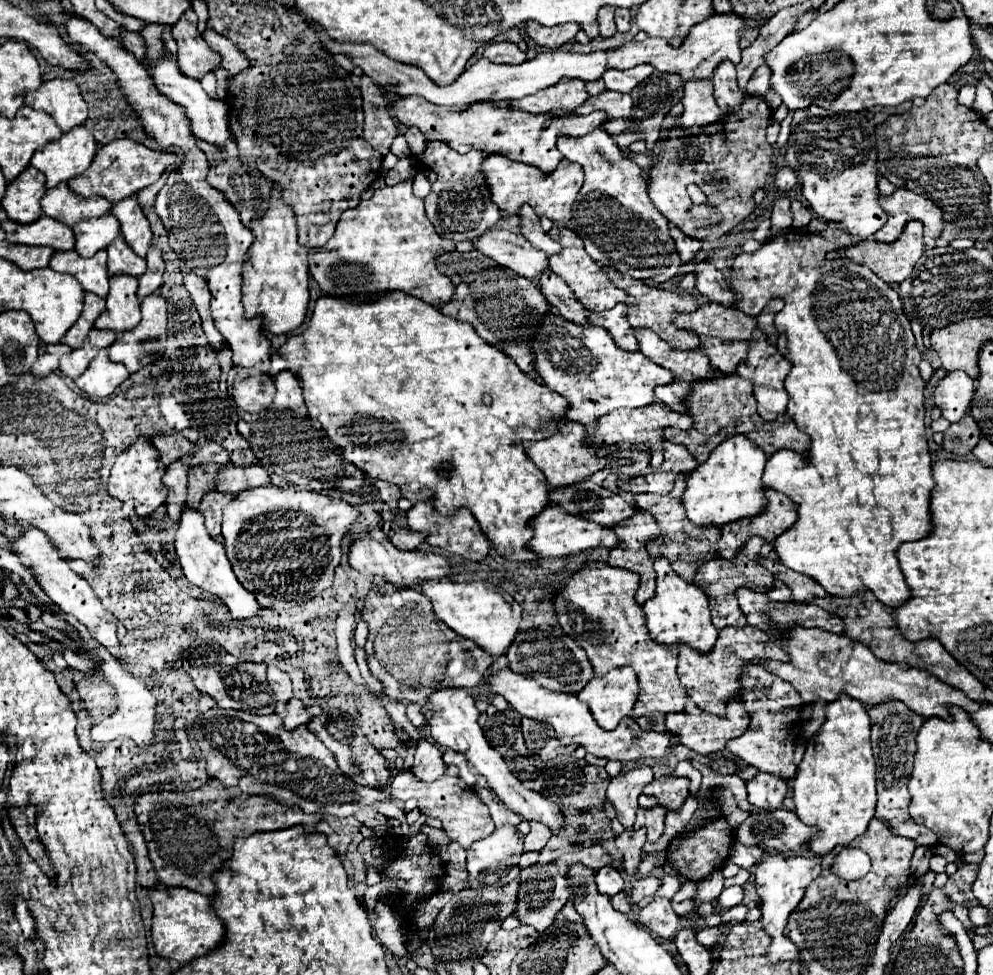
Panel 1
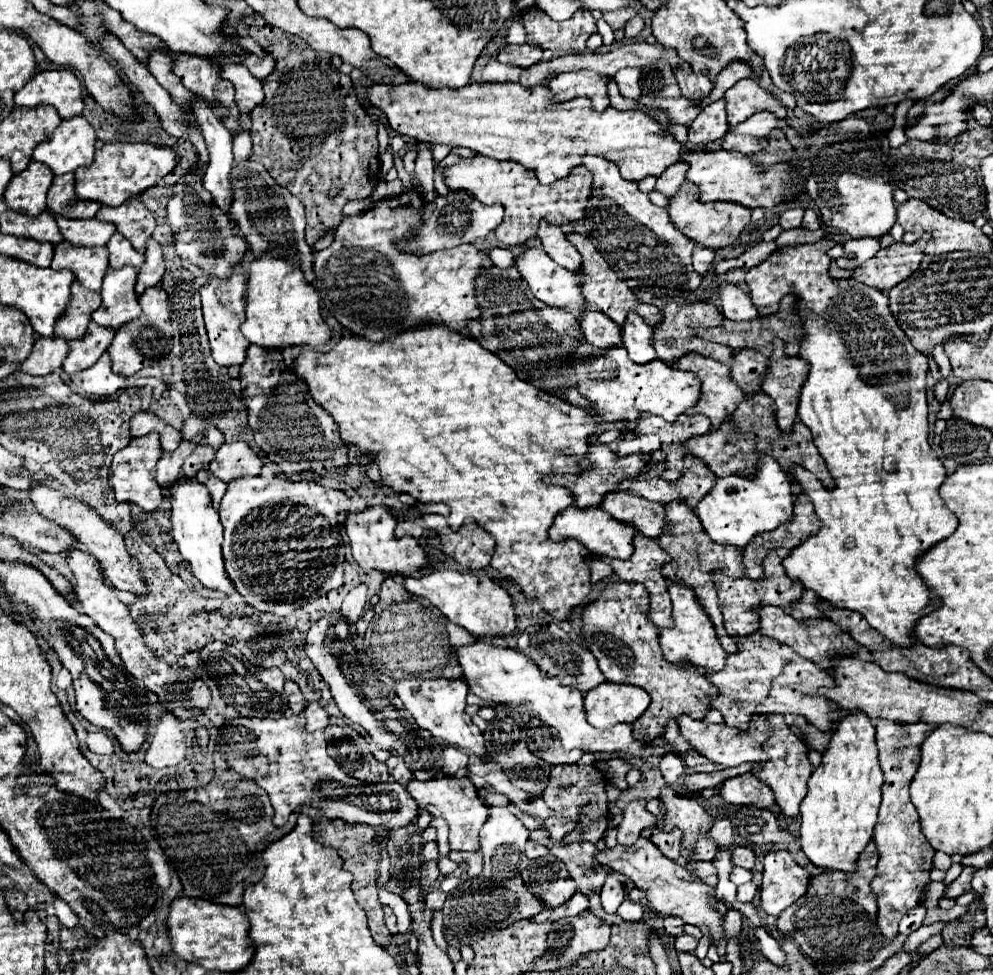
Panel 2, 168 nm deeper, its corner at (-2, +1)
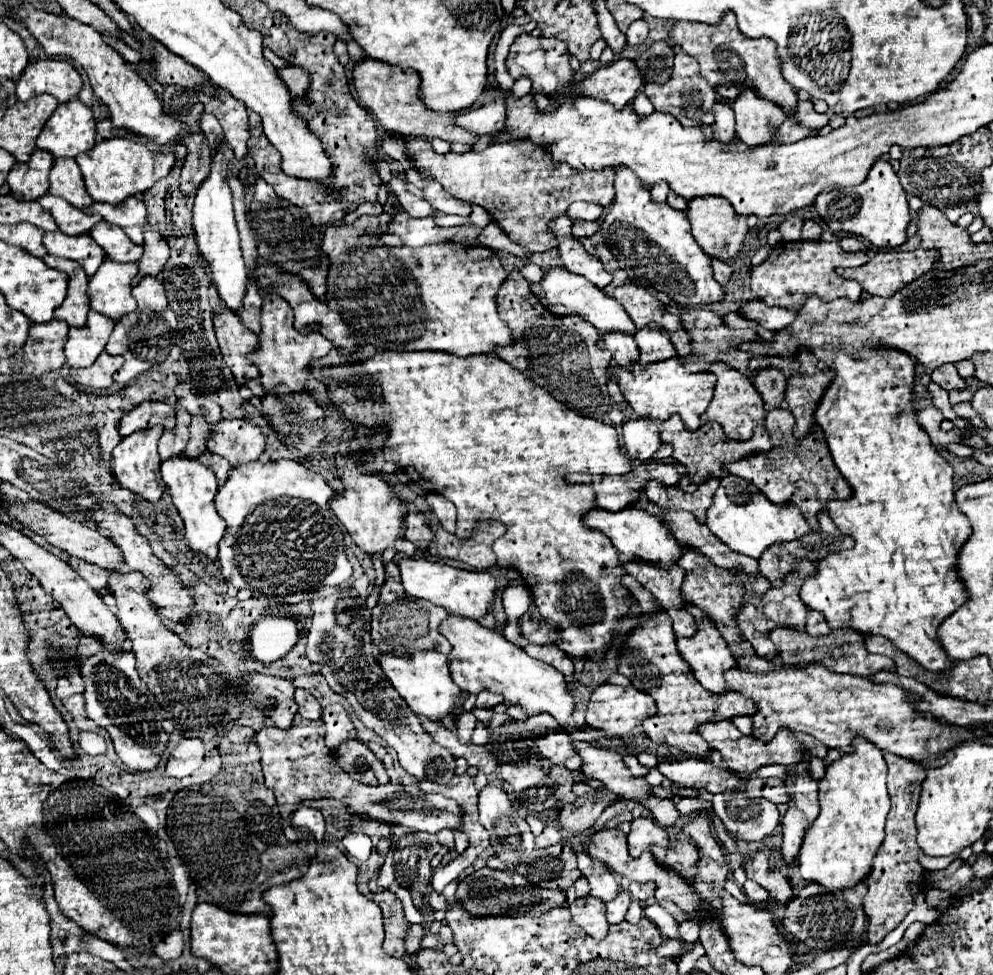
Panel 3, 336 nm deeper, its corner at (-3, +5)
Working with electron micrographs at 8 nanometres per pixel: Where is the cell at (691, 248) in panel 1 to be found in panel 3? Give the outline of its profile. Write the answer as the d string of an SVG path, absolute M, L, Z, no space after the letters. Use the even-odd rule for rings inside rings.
M711 261L713 265L713 273L715 273L715 279L721 283L721 285L727 285L727 281L731 279L733 275L733 267L723 263L723 261Z

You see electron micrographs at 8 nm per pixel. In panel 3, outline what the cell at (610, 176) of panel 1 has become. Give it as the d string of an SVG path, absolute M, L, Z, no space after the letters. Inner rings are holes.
M613 169L617 171L617 183L615 183L615 203L609 207L607 215L599 221L599 231L591 237L595 243L605 243L611 253L615 255L615 261L621 265L625 273L629 273L629 279L645 289L655 289L661 293L667 293L675 303L679 305L711 305L721 303L725 299L723 287L713 279L711 259L703 253L703 249L695 243L691 235L689 219L683 211L677 211L669 207L667 203L653 203L649 199L647 187L633 175L631 169Z

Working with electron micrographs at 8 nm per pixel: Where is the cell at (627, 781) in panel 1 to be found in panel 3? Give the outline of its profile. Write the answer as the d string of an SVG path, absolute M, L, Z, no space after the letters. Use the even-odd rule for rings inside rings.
M645 817L631 821L631 833L627 835L627 839L629 839L629 855L631 857L641 857L641 853L645 849L649 849L651 845L669 847L669 843L671 843L665 829Z

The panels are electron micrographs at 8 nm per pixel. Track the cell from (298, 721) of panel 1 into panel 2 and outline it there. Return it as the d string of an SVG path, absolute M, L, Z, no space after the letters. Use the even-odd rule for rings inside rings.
M308 703L304 709L306 731L314 733L316 729L324 729L328 725L328 713L318 703Z

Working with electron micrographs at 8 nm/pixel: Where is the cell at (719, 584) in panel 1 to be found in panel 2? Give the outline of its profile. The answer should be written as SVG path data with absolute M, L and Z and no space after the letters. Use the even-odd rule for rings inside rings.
M776 549L770 551L764 559L764 579L750 579L750 577L728 577L722 571L712 571L710 577L716 585L718 599L720 599L720 611L724 615L724 629L730 637L736 635L750 635L758 631L758 609L760 605L778 605L786 609L790 603L798 601L802 595L800 581L794 581L786 575L782 567L782 557L788 555L788 549Z

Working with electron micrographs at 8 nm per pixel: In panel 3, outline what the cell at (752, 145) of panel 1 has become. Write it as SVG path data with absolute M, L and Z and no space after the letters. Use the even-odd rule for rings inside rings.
M697 197L689 201L687 217L691 221L695 241L709 257L721 261L733 261L739 255L749 227L747 227L747 217L737 215L735 209L729 205L729 201L725 201L723 197Z

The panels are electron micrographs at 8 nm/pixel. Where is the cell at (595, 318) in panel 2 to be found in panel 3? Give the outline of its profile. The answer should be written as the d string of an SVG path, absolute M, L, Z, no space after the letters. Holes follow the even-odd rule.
M609 333L609 337L605 337L603 343L605 349L611 351L615 365L631 369L633 361L639 361L639 349L633 337L625 337L625 333Z

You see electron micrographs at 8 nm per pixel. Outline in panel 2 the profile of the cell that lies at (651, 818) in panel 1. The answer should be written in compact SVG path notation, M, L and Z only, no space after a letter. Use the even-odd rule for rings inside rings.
M648 827L644 829L642 833L644 837L648 837L668 859L678 859L678 853L680 853L680 839L682 839L682 833L680 829L672 829L672 831L664 831L660 827Z

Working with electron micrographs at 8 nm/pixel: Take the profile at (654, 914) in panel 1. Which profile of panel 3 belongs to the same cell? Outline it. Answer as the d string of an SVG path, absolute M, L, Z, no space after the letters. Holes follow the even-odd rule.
M693 921L681 923L681 925L679 925L679 933L683 935L683 939L685 939L687 943L695 943L695 941L699 939L699 927L697 927L697 923L693 923Z

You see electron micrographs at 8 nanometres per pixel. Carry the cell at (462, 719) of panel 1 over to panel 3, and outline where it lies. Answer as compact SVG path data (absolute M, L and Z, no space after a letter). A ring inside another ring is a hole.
M409 651L407 655L393 655L393 653L381 653L377 655L377 663L383 669L385 677L391 681L391 685L397 689L397 693L405 699L405 703L411 707L413 713L421 713L433 719L453 719L453 705L457 697L461 695L461 689L453 685L453 679L449 677L449 665L447 657L437 651Z

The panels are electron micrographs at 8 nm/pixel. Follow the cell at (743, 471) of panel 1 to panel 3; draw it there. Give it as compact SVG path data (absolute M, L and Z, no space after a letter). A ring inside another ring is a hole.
M733 475L721 479L713 505L707 511L705 523L713 531L713 535L717 535L727 547L753 559L759 559L763 551L775 543L799 541L807 533L811 533L811 527L807 525L805 517L797 513L797 509L777 509L777 505L773 505L755 485Z

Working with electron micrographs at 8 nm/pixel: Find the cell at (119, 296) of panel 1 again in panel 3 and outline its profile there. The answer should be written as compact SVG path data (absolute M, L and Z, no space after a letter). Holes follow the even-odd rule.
M105 259L101 263L101 269L89 279L89 305L93 311L99 311L101 315L111 317L117 321L119 317L131 313L135 309L135 299L131 295L131 281L137 275L137 265L135 263L117 263Z

